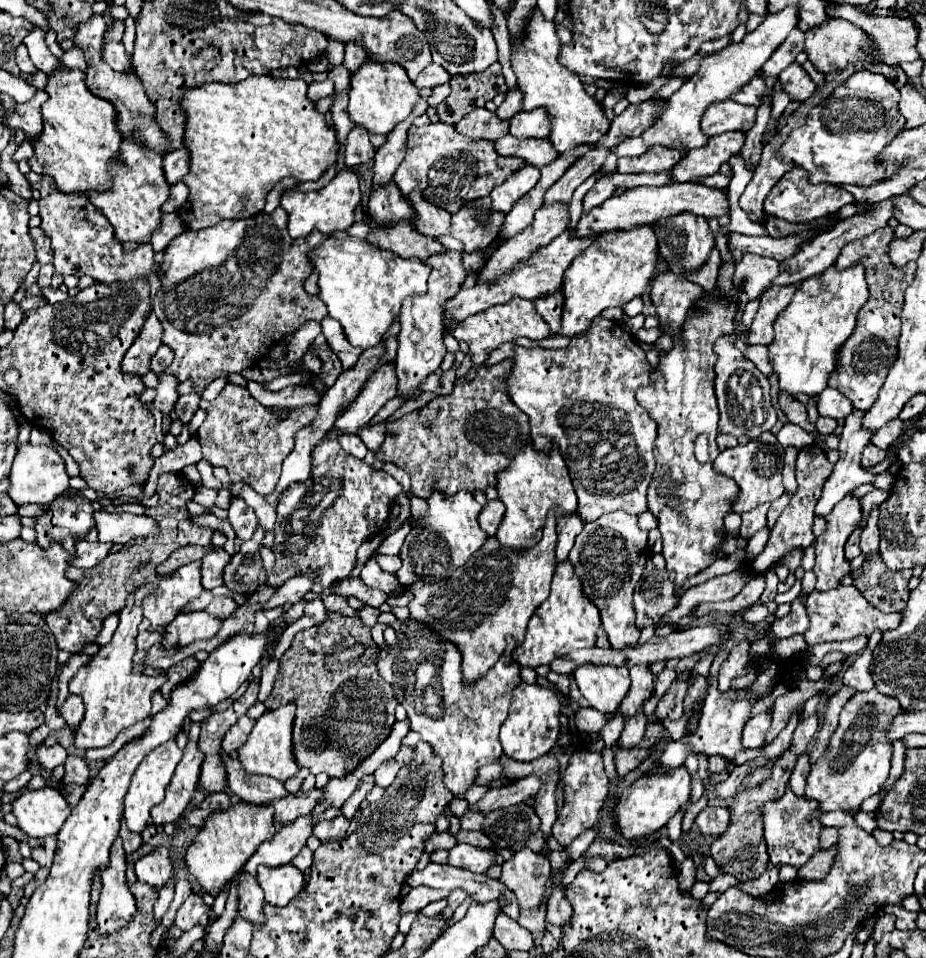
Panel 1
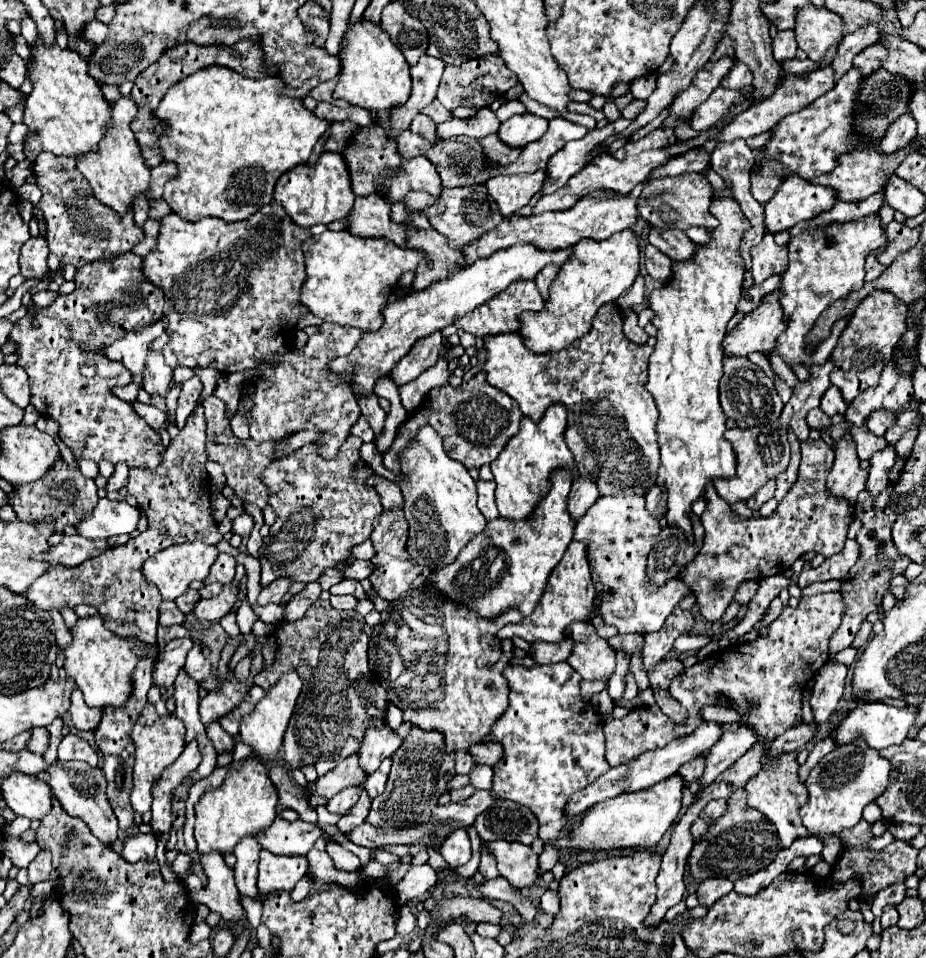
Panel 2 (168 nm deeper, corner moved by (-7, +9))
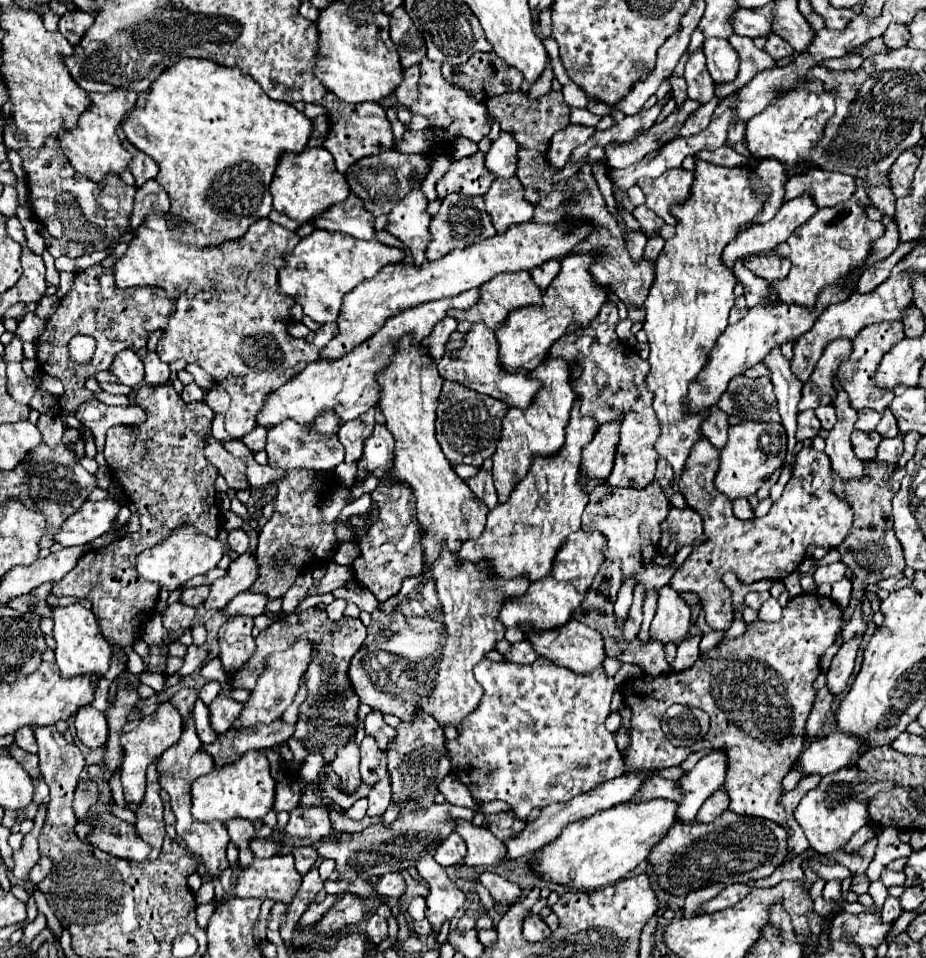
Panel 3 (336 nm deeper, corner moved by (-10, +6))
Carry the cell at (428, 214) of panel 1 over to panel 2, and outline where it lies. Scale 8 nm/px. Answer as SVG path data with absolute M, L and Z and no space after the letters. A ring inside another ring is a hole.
M424 156L404 160L398 170L388 170L386 174L380 174L374 180L374 184L376 184L376 190L380 188L380 192L376 194L382 196L386 202L400 202L402 196L406 196L406 192L410 190L430 192L430 196L436 198L436 204L434 208L430 208L430 212L424 212L424 214L436 216L438 212L442 212L440 176L434 164Z

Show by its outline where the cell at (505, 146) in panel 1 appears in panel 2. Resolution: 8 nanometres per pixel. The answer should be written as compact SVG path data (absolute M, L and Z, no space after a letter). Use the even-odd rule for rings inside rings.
M490 134L478 142L480 142L486 162L490 166L508 166L520 156L520 152L514 152L514 148L506 148L506 144L500 144L496 134Z

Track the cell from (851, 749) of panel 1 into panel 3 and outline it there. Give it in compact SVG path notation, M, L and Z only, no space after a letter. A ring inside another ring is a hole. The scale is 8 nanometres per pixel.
M849 765L835 771L833 775L825 775L821 783L815 789L811 789L795 809L795 819L803 827L805 837L815 851L833 853L833 851L839 851L845 843L849 843L849 839L869 821L869 813L867 813L869 799L879 791L891 789L889 783L885 781L879 781L879 779L857 781L857 777L859 777L857 765Z

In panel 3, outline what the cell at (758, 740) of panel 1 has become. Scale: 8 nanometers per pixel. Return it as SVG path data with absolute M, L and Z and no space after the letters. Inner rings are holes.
M713 749L691 771L687 771L679 779L679 785L685 791L685 797L679 803L677 817L683 819L683 821L695 819L695 815L697 815L699 807L703 805L703 801L723 785L725 775L727 775L725 751Z

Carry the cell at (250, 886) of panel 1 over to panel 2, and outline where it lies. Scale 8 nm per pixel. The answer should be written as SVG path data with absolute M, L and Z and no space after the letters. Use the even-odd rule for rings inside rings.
M246 836L234 846L234 856L238 858L234 866L236 886L238 892L248 898L258 896L258 890L254 888L258 876L258 854L260 854L260 844L254 836Z

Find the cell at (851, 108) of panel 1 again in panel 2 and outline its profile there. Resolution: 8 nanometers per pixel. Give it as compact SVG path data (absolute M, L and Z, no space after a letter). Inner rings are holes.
M852 68L838 80L838 84L828 94L816 98L806 108L778 120L776 126L772 126L770 130L772 136L764 144L764 152L770 158L786 164L790 172L802 176L804 180L830 172L840 154L860 146L858 136L852 136L850 128L850 104L854 104L854 92L858 90L860 82L862 74Z

